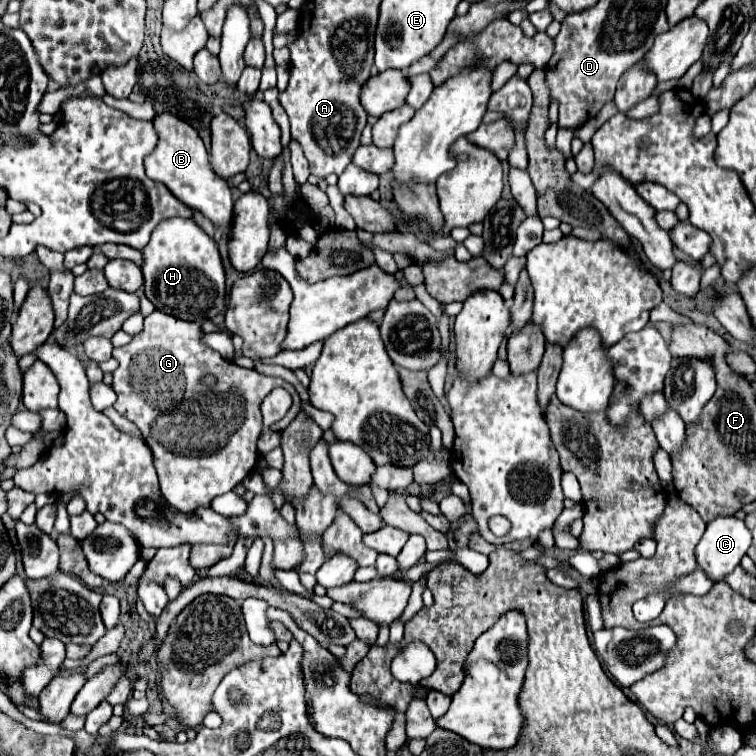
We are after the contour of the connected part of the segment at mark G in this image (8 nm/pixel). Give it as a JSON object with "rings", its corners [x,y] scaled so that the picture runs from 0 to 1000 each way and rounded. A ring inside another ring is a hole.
{"rings":[[[202,411],[194,417],[189,438],[181,440],[171,456],[155,459],[149,464],[149,472],[157,478],[157,485],[149,493],[149,515],[155,515],[155,533],[149,538],[184,565],[189,581],[200,591],[218,663],[229,673],[247,681],[258,681],[258,676],[266,671],[279,671],[279,663],[284,657],[306,649],[313,639],[335,626],[343,607],[340,583],[348,573],[348,552],[343,538],[364,512],[380,515],[388,525],[388,536],[372,557],[358,562],[361,570],[377,567],[398,541],[398,528],[385,507],[369,499],[351,499],[337,488],[313,485],[308,478],[295,475],[287,464],[266,454],[263,427],[239,425],[221,414]],[[274,496],[284,499],[282,512],[269,507]]]}

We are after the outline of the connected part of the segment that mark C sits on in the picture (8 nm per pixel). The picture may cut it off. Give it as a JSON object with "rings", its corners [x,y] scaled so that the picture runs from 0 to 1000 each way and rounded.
{"rings":[[[951,684],[935,692],[919,737],[922,747],[940,769],[959,769],[959,763],[980,745],[993,724],[993,705],[975,684]]]}

